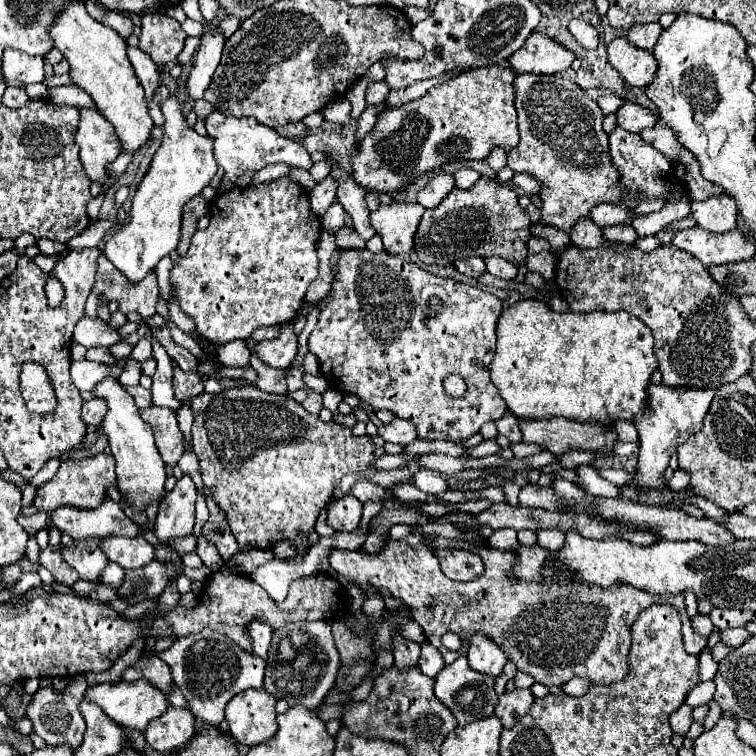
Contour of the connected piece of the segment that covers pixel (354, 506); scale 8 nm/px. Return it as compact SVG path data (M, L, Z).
M354 496L334 500L328 510L328 526L332 526L338 532L356 530L360 518L362 518L362 502L356 500Z

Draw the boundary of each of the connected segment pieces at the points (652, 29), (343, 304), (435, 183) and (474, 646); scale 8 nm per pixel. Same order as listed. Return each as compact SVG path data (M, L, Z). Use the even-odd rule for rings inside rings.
M654 22L654 24L638 24L638 26L630 28L626 38L632 46L652 52L652 48L654 48L660 34L662 34L662 26L658 22Z
M342 250L340 252L340 264L338 264L338 276L332 282L332 290L330 290L330 298L326 300L326 304L320 310L318 316L318 324L312 330L310 338L308 338L308 350L318 358L320 362L320 372L326 378L326 382L330 384L330 388L342 392L342 394L358 394L362 402L370 404L374 410L386 408L392 414L396 414L398 418L410 420L416 426L418 438L420 440L450 440L450 442L464 442L468 436L476 434L480 430L480 426L488 420L500 420L504 416L506 410L506 402L500 398L496 386L490 380L490 362L494 358L494 350L496 350L496 322L500 318L502 312L502 304L500 300L490 294L484 292L476 286L470 284L462 284L456 280L442 280L440 276L428 274L426 270L422 270L420 266L416 266L414 262L400 258L400 256L392 256L388 252L380 252L380 254L372 254L370 250ZM450 374L460 374L466 382L466 392L458 398L452 398L444 392L444 378Z
M440 172L434 178L430 178L430 182L426 184L426 188L422 188L416 194L416 200L424 208L436 208L452 188L454 188L454 176Z
M474 634L470 640L468 662L470 662L470 668L474 668L476 672L498 678L502 674L504 664L508 662L508 656L484 634Z

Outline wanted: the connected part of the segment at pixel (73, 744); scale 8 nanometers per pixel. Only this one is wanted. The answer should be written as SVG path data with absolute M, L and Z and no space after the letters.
M74 676L70 680L70 684L62 690L56 692L51 687L38 690L30 704L26 706L26 718L32 720L34 732L48 744L48 746L58 746L58 744L68 744L72 750L78 748L78 744L82 744L84 738L84 728L86 723L80 711L78 710L78 702L80 702L80 694L86 692L86 678L84 676Z

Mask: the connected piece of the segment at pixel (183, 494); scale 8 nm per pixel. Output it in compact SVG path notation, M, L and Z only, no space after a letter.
M182 476L158 510L154 534L162 544L170 544L172 538L186 538L192 534L194 502L196 486L190 476Z

